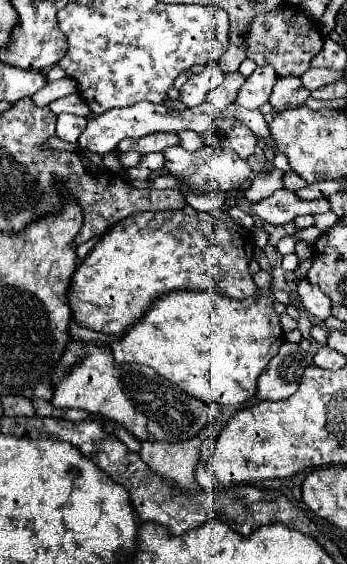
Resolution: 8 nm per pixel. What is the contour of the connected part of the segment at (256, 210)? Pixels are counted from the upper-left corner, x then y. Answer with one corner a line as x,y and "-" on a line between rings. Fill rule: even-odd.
278,189
270,197
252,205
252,213
270,225
286,225
298,215
316,215
330,211
326,199
302,201
292,191

